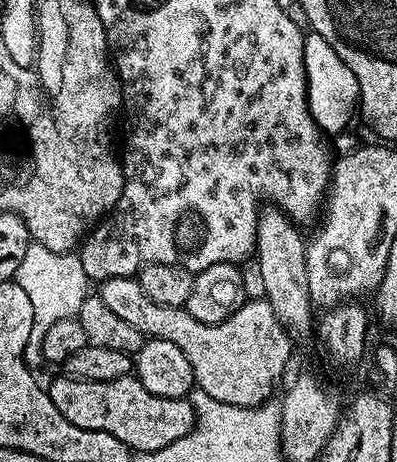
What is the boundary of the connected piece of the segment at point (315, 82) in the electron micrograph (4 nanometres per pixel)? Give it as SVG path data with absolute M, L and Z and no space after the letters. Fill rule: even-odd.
M308 30L303 37L303 56L305 57L305 77L307 78L307 108L315 120L320 132L335 137L346 132L351 118L357 115L361 104L359 101L359 86L357 77L353 77L353 69L337 57L337 49L325 41L316 31Z

